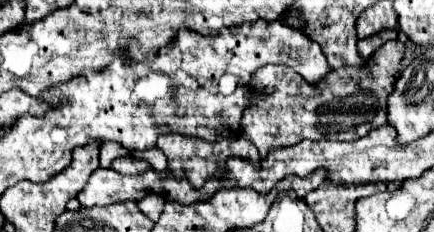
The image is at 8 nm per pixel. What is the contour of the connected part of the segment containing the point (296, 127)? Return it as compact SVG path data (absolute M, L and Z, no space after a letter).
M391 40L385 46L381 46L367 66L351 68L343 66L337 70L331 70L321 82L309 84L303 80L297 72L283 64L267 64L251 76L251 90L255 92L253 102L243 110L241 118L241 134L249 138L261 156L267 156L267 152L275 146L293 146L301 140L319 140L319 138L331 138L331 140L357 140L365 136L375 126L387 124L387 98L395 88L395 82L399 78L401 60L405 54L405 44L399 40Z

